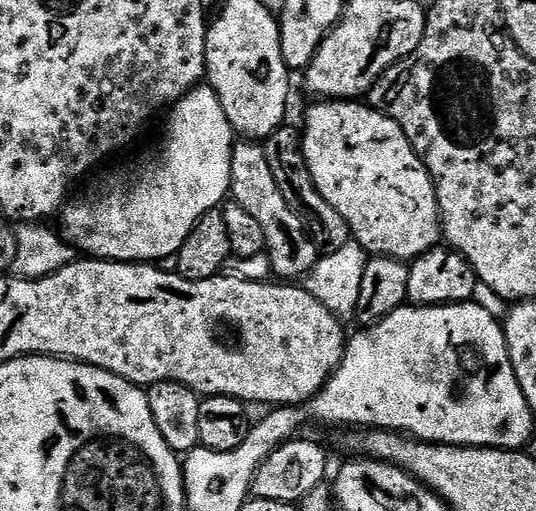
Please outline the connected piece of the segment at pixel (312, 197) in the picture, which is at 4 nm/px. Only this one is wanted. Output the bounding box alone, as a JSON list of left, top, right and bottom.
[265,124,352,252]

